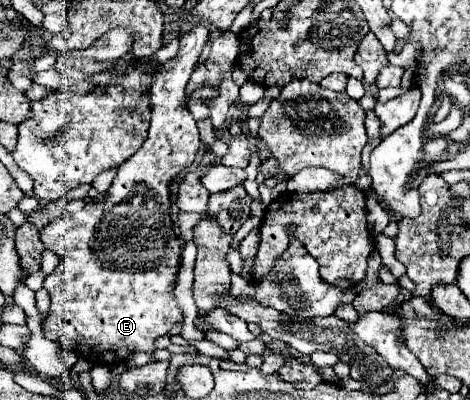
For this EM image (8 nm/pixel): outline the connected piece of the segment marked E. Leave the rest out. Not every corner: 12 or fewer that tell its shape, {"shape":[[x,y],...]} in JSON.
{"shape":[[198,23],[156,73],[148,139],[112,187],[40,231],[44,337],[92,365],[184,319],[170,183]]}

